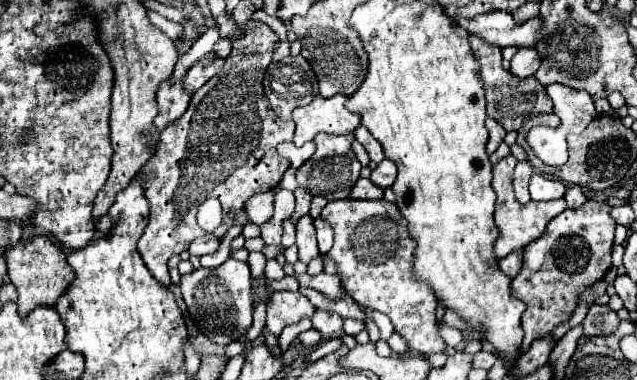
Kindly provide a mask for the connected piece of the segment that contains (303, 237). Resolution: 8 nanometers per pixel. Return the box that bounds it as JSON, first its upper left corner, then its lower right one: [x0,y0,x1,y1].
[296,214,320,262]

